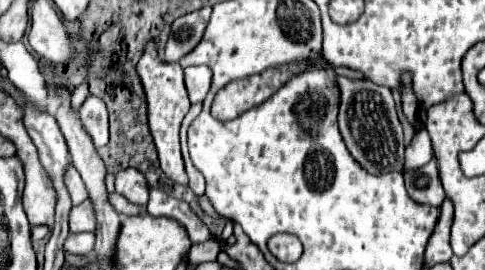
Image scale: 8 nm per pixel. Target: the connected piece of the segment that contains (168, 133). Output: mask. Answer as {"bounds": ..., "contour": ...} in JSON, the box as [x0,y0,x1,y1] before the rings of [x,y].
{"bounds":[136,45,190,185],"contour":[[[148,45],[142,59],[138,61],[136,73],[142,81],[144,93],[146,93],[146,103],[148,103],[148,127],[152,133],[152,139],[156,143],[156,151],[158,151],[158,159],[160,159],[160,169],[164,171],[166,177],[170,177],[174,183],[186,185],[188,183],[188,175],[184,171],[184,161],[182,161],[182,153],[180,153],[180,139],[178,139],[178,131],[180,131],[180,123],[184,119],[184,115],[190,109],[190,99],[184,87],[184,77],[182,77],[182,67],[178,63],[164,63],[160,57],[160,51],[156,45]]]}

